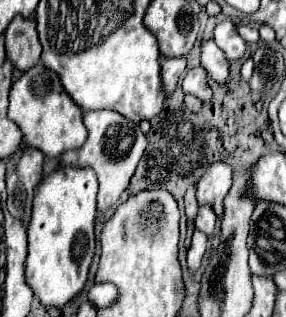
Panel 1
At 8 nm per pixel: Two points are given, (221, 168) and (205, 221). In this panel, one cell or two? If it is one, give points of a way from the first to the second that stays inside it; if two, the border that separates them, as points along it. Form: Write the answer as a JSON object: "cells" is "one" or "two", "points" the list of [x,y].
{"cells":"two","points":[[200,205],[211,205],[219,221]]}

